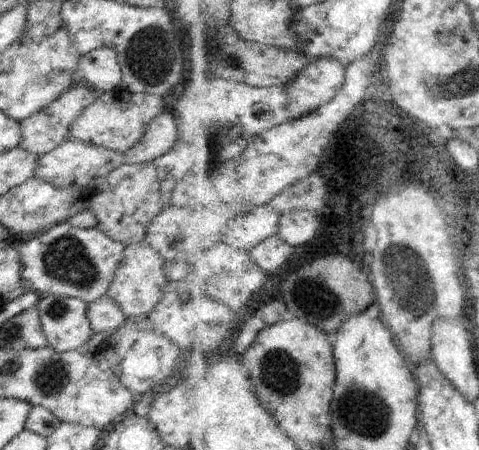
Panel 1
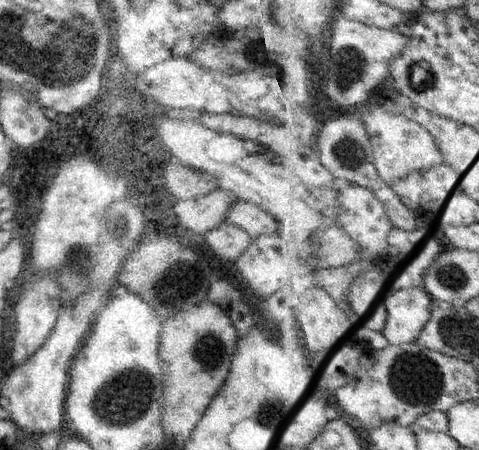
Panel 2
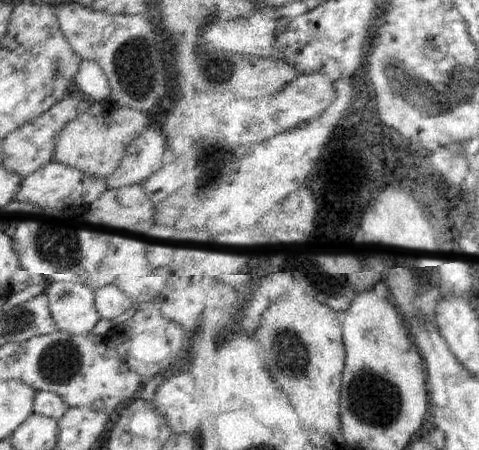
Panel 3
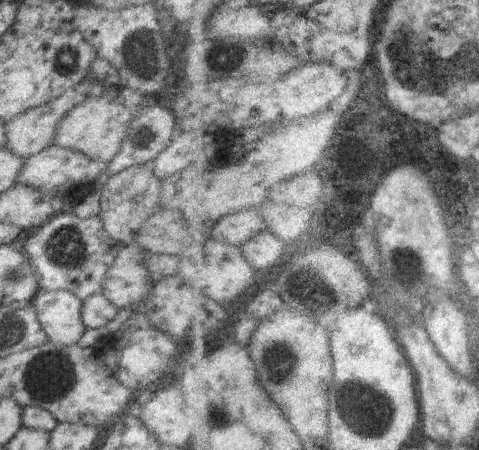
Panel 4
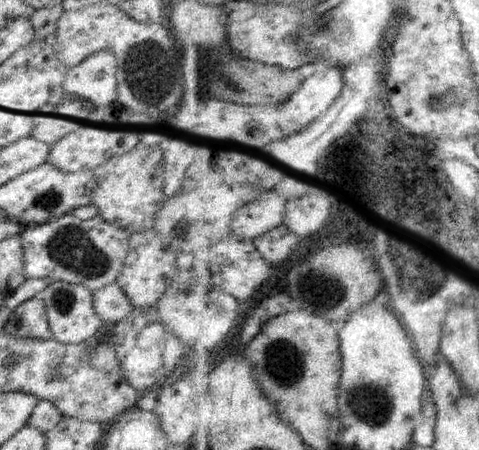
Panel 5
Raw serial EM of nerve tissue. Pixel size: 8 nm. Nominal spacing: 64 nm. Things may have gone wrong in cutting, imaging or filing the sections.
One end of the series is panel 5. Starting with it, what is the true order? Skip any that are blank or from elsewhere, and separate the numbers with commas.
5, 1, 3, 4, 2

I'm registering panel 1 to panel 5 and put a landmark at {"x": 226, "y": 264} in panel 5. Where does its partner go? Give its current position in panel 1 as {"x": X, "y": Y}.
{"x": 222, "y": 274}

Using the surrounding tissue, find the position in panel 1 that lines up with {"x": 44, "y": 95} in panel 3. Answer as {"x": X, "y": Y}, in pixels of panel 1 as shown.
{"x": 54, "y": 85}

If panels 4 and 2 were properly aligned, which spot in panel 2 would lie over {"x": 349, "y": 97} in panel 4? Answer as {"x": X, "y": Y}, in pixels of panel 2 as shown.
{"x": 135, "y": 91}

